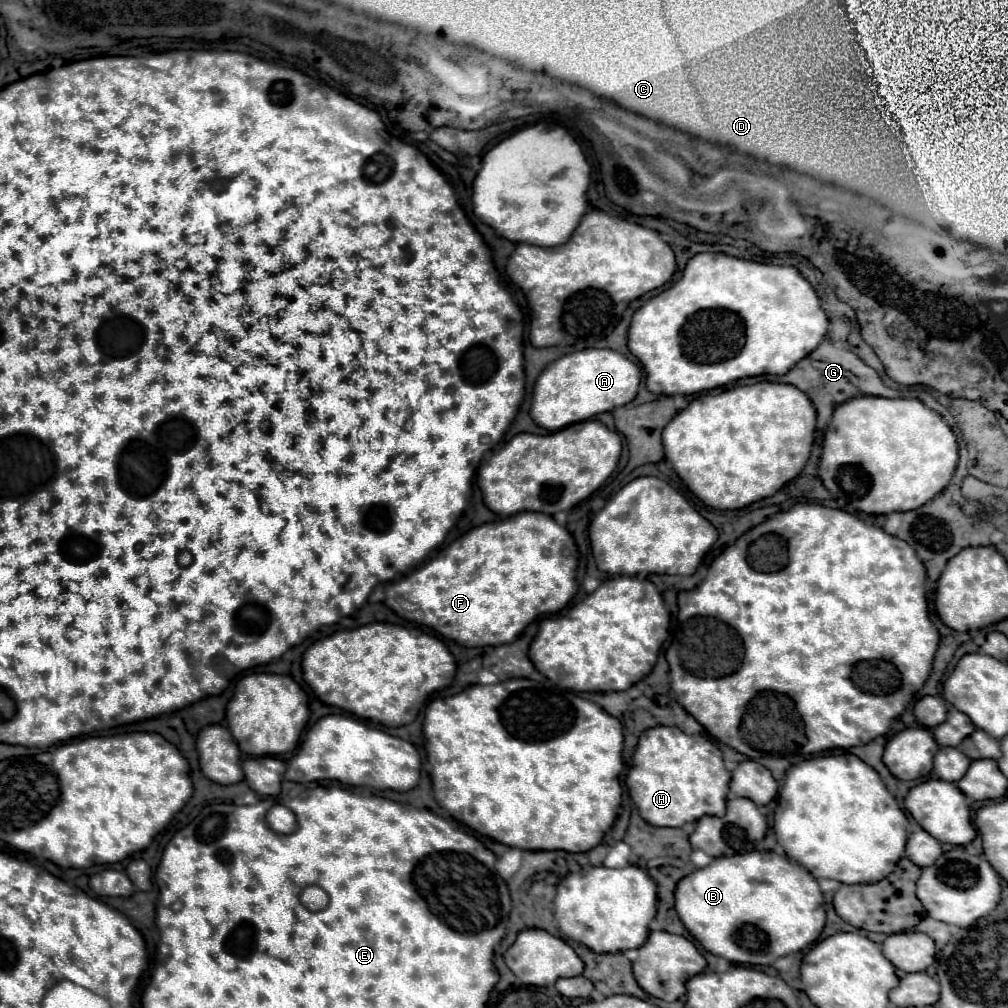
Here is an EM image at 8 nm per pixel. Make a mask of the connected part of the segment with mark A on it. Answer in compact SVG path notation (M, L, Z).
M586 348L564 355L550 363L534 385L530 417L548 431L558 431L566 425L586 421L598 413L612 411L630 403L640 385L640 367L618 351Z

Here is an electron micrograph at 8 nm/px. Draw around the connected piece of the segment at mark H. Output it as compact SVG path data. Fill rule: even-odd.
M652 727L640 735L632 767L626 777L626 785L632 801L636 803L640 817L654 827L682 827L684 823L696 823L704 815L722 817L726 811L730 771L724 767L722 751L706 735L686 735L678 727Z

